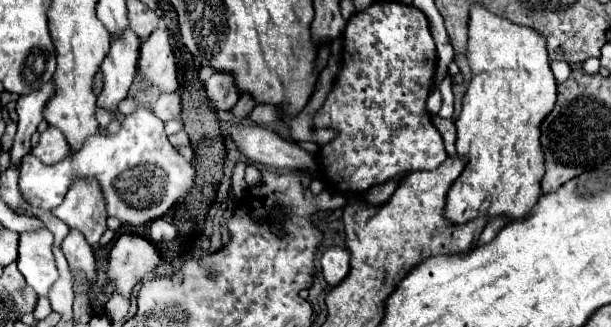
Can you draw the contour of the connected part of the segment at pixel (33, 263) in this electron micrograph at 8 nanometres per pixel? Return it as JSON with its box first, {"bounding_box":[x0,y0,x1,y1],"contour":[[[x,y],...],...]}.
{"bounding_box":[18,228,58,296],"contour":[[[48,228],[22,232],[18,240],[18,270],[38,296],[46,296],[50,286],[58,280],[52,240],[54,236]]]}

